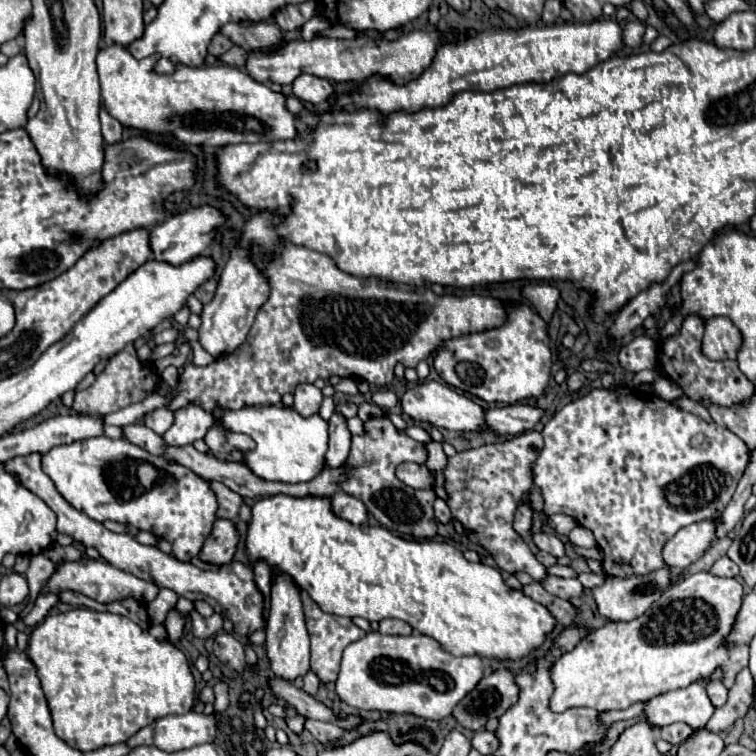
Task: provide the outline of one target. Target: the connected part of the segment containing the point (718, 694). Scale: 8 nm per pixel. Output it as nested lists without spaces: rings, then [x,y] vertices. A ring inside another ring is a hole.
[[[710,681],[706,689],[708,689],[708,697],[710,697],[710,701],[712,701],[714,707],[722,707],[726,703],[728,689],[720,681]]]

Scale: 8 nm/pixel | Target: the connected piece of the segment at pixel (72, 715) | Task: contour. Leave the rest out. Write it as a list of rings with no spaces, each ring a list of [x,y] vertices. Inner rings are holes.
[[[70,609],[66,613],[48,615],[40,625],[36,625],[30,635],[28,657],[36,665],[56,735],[80,751],[124,743],[156,719],[174,713],[188,713],[194,707],[194,675],[186,655],[170,643],[164,625],[142,629],[124,615]]]

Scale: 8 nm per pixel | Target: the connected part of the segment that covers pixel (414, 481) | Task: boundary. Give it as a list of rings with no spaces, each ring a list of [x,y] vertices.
[[[400,463],[396,469],[396,477],[412,489],[426,489],[426,473],[430,471],[416,463]]]

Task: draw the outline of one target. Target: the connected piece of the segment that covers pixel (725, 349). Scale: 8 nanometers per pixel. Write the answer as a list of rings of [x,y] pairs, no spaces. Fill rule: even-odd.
[[[712,317],[706,321],[704,337],[702,337],[702,353],[708,359],[724,361],[736,359],[738,347],[742,343],[740,331],[726,317]]]

